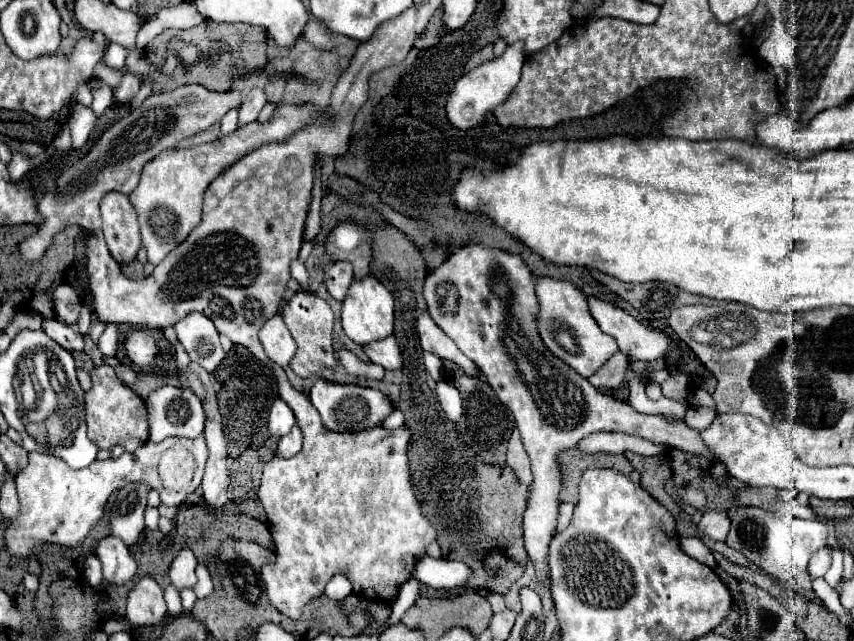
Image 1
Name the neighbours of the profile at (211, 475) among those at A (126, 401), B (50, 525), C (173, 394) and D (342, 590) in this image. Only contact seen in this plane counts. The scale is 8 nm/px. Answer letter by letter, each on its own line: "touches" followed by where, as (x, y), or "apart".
A: apart
B: touches (206, 459)
C: touches (204, 426)
D: apart

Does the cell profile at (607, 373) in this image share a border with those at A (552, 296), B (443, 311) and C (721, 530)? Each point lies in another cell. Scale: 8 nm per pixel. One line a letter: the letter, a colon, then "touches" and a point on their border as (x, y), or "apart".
A: touches (602, 364)
B: touches (592, 384)
C: apart

